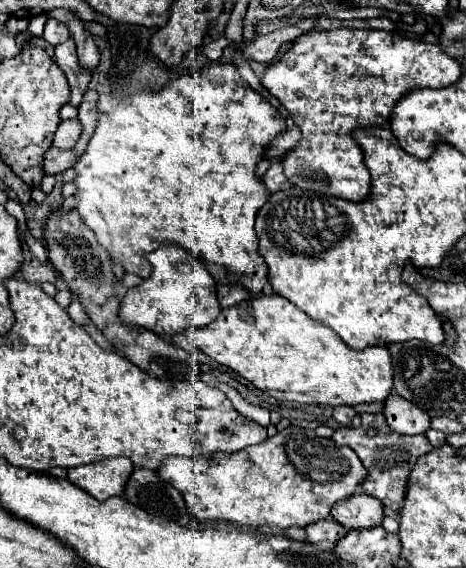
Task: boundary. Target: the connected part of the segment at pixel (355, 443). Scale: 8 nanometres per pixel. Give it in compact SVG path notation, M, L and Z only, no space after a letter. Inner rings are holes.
M361 413L359 417L361 417L361 427L359 429L337 429L331 439L337 445L351 447L359 455L365 469L369 471L367 481L363 481L363 485L361 485L363 493L377 497L385 507L399 513L401 507L403 507L403 501L405 501L405 493L407 493L407 483L409 483L407 479L409 479L411 471L413 471L415 461L421 455L429 453L433 447L427 441L425 435L401 435L401 433L395 433L387 425L383 413Z

